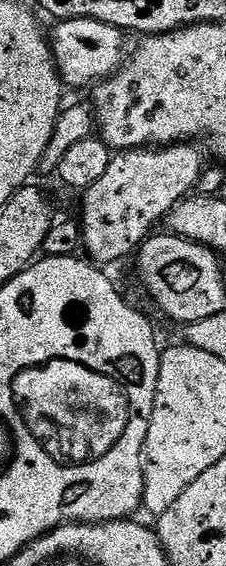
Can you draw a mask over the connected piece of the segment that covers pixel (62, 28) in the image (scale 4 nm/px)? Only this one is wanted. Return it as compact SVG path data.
M75 17L74 19L60 19L55 22L56 25L50 29L50 44L52 46L52 54L56 60L56 67L60 71L60 78L69 90L84 89L95 87L113 73L120 70L121 65L126 60L126 49L124 53L124 37L125 30L114 27L110 23L102 23L98 19L90 19L89 17Z

